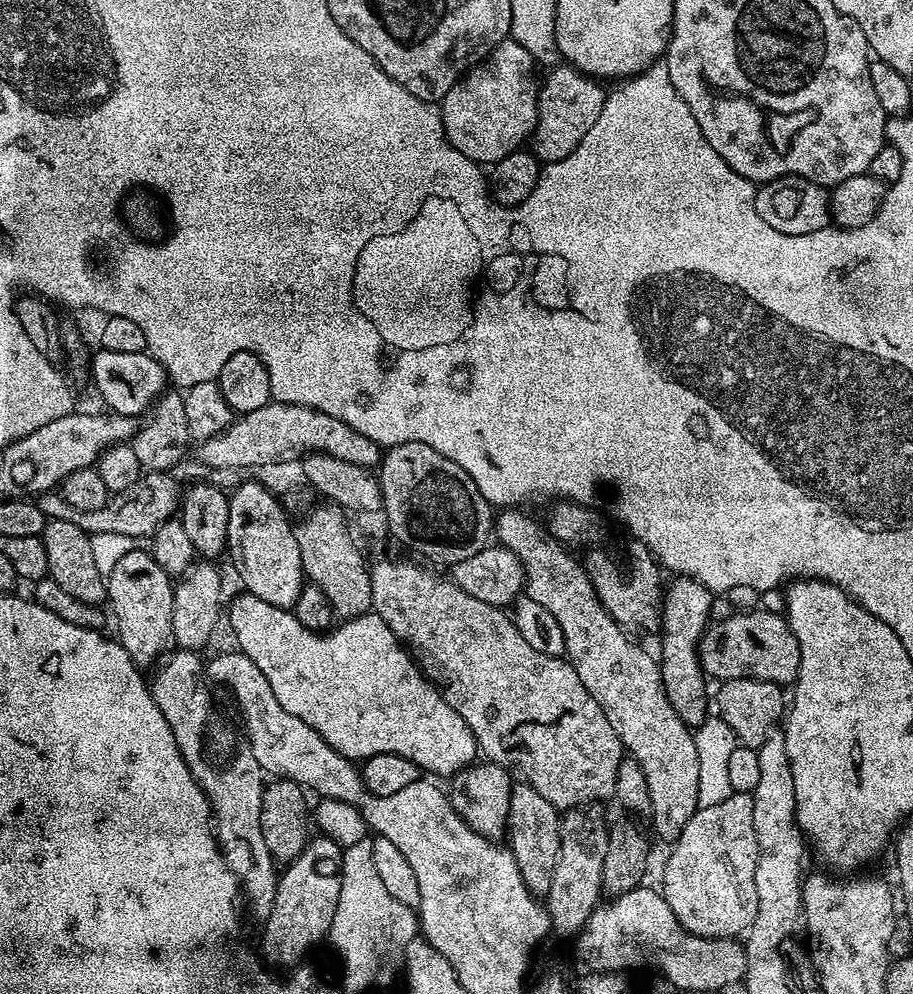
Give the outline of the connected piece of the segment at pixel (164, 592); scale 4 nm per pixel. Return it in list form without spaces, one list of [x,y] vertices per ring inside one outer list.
[[[117,570],[106,577],[106,604],[110,609],[111,623],[112,620],[116,623],[114,636],[137,666],[152,663],[155,665],[157,661],[167,657],[176,648],[174,618],[172,617],[174,580],[173,577],[159,570],[151,570],[152,572],[124,571]]]

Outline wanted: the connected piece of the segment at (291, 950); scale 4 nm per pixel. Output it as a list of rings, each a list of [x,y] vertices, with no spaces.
[[[318,834],[311,837],[302,854],[292,860],[285,871],[281,871],[276,883],[274,903],[270,906],[270,914],[262,922],[264,933],[260,936],[259,951],[269,965],[299,965],[311,944],[323,945],[327,941],[328,930],[333,924],[338,898],[341,896],[342,865],[341,848],[332,839]]]

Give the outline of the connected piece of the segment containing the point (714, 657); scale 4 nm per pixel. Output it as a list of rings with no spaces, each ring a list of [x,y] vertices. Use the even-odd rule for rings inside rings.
[[[737,611],[727,620],[717,620],[700,639],[699,650],[705,677],[716,682],[750,678],[788,686],[800,672],[798,638],[781,613]]]

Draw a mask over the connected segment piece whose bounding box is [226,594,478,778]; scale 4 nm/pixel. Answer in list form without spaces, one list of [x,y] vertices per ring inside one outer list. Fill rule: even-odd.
[[[241,594],[233,598],[229,608],[227,605],[226,624],[227,620],[236,635],[235,647],[266,674],[266,682],[270,682],[274,698],[282,702],[282,710],[306,722],[331,751],[332,748],[336,751],[333,753],[356,762],[374,755],[400,755],[416,764],[421,773],[433,772],[445,778],[455,776],[477,759],[476,739],[470,726],[441,698],[394,630],[375,614],[345,619],[341,628],[336,626],[327,634],[321,634],[302,626],[289,609],[270,606],[270,602],[262,602],[257,596]]]

